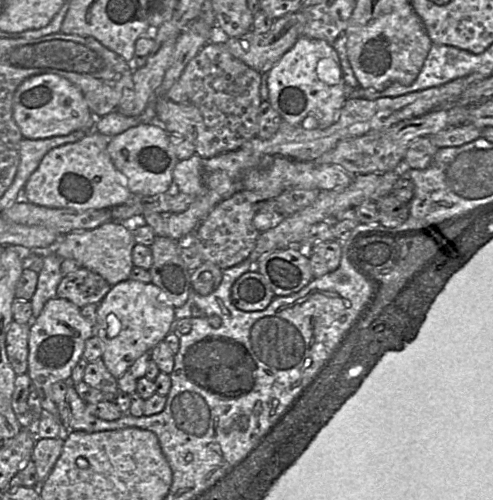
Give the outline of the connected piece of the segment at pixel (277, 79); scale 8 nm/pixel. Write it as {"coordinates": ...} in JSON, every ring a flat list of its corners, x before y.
{"coordinates":[[300,36,267,75,268,101,282,120,300,126,307,116,316,119,316,128,332,125,348,97,337,52,324,40]]}

